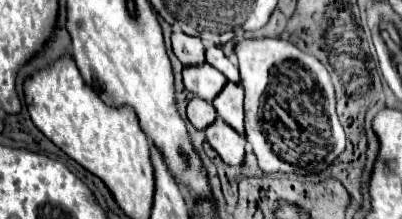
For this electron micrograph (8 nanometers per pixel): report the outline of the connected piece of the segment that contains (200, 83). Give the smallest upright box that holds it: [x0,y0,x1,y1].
[183,63,227,101]

